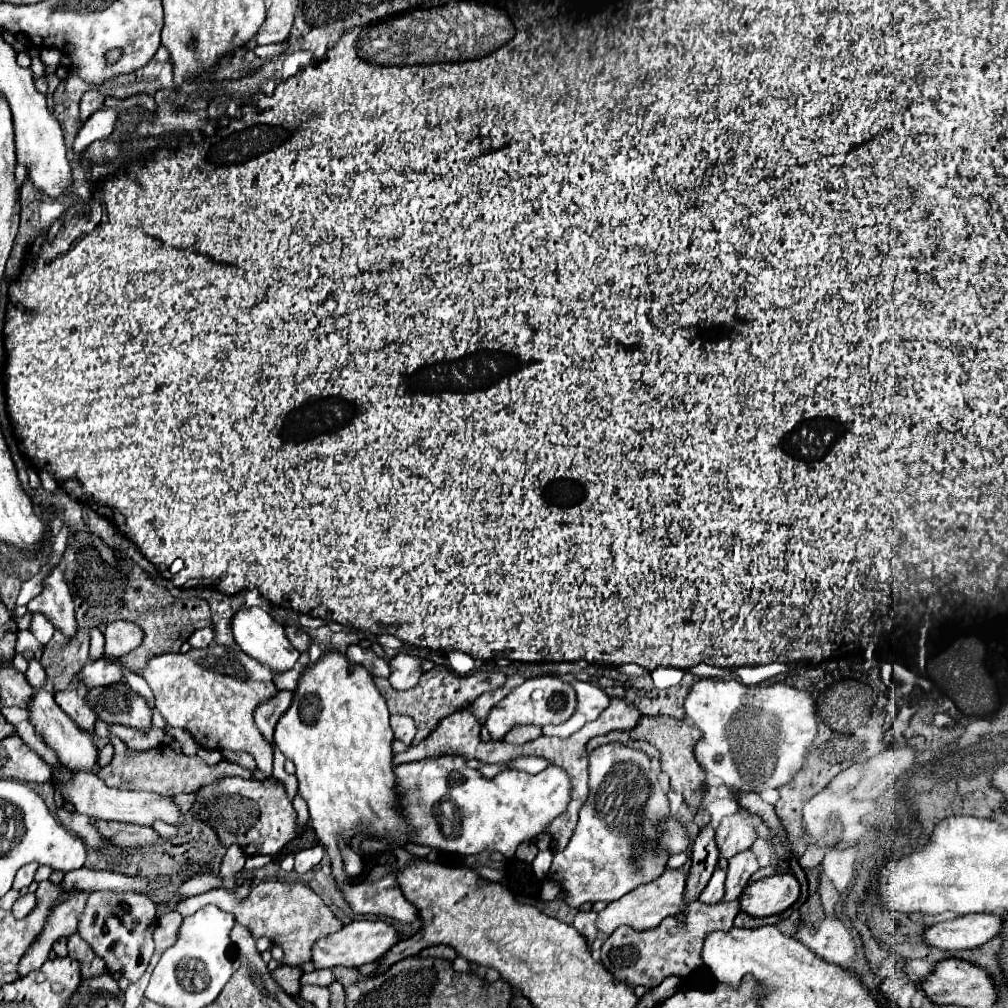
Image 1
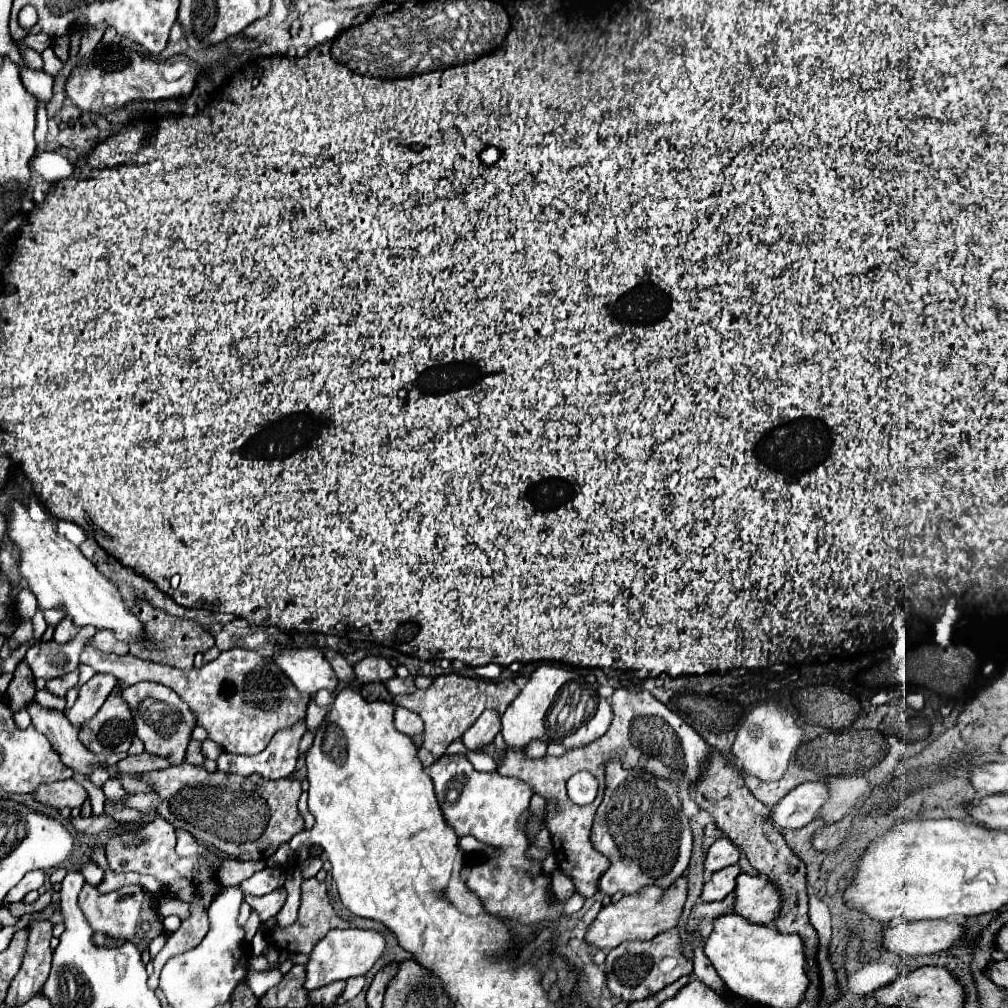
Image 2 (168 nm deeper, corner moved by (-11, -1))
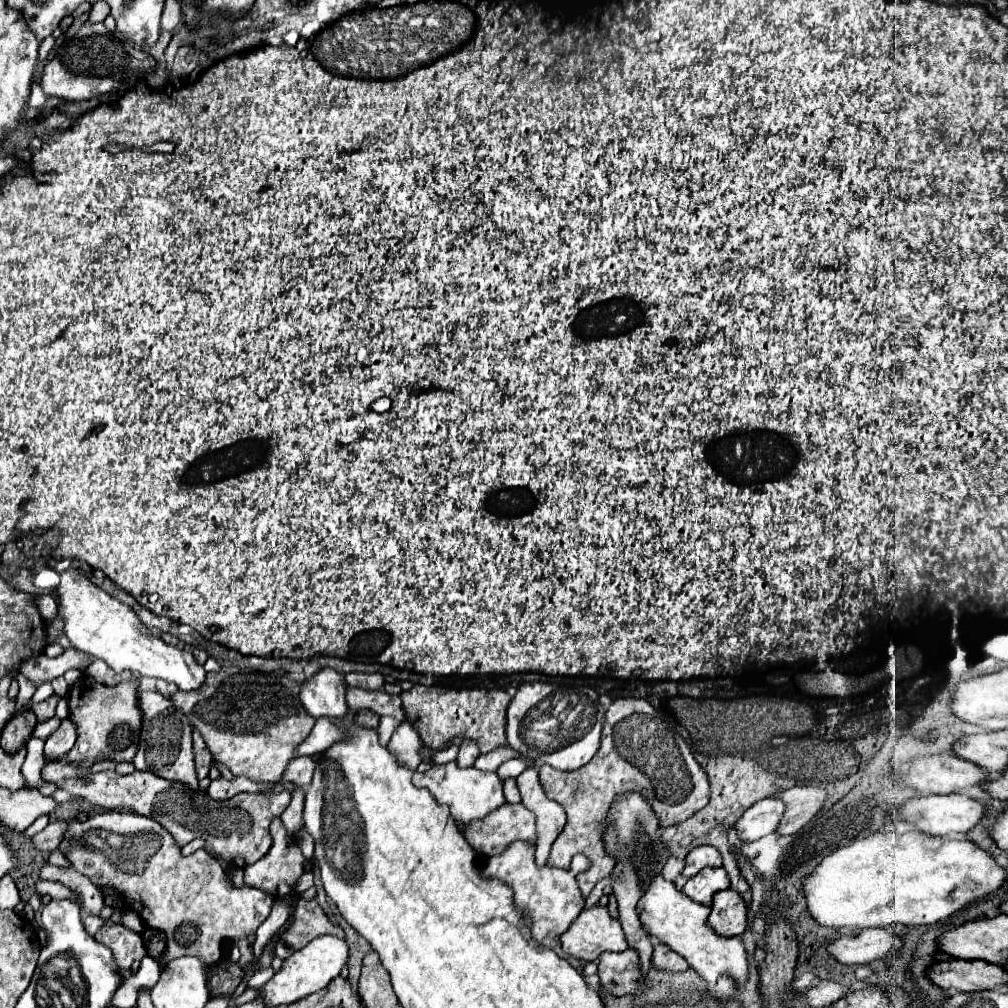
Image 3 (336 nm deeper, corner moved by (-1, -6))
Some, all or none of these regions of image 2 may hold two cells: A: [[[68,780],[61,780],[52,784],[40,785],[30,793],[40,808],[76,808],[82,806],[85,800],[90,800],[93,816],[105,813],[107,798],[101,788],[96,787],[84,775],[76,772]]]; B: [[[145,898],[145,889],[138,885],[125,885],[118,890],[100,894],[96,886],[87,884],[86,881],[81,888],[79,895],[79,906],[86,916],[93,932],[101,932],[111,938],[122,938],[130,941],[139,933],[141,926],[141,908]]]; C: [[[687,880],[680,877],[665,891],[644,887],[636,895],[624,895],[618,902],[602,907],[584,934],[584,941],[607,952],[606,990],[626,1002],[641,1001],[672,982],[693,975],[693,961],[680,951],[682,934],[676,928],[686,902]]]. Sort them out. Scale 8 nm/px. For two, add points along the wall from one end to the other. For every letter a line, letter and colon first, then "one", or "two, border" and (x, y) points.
A: two, border (72, 779), (84, 789), (89, 799)
B: one
C: two, border (675, 927), (666, 929), (644, 941), (621, 941), (607, 952)

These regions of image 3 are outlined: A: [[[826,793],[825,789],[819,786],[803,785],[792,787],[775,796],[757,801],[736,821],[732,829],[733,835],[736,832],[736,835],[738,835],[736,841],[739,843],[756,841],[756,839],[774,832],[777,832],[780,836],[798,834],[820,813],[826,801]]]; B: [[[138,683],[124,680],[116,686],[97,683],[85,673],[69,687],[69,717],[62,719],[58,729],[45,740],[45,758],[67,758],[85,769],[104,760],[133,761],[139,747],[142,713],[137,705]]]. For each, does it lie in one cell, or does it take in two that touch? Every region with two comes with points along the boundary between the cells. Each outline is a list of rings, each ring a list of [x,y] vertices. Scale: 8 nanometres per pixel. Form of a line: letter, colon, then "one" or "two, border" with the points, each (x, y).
A: two, border (774, 796), (779, 797), (785, 805), (785, 810), (777, 825), (777, 831)
B: two, border (69, 716), (76, 726), (77, 734), (74, 743), (65, 756)

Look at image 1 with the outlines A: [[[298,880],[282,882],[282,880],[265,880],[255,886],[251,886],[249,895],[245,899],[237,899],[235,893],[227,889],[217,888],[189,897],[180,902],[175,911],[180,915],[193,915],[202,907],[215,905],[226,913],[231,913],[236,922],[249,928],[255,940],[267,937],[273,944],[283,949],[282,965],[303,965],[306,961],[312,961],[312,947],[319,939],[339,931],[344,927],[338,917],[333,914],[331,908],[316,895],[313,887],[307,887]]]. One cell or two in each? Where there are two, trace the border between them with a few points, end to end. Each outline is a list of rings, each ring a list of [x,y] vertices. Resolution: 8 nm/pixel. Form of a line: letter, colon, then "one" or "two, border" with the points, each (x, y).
A: one

